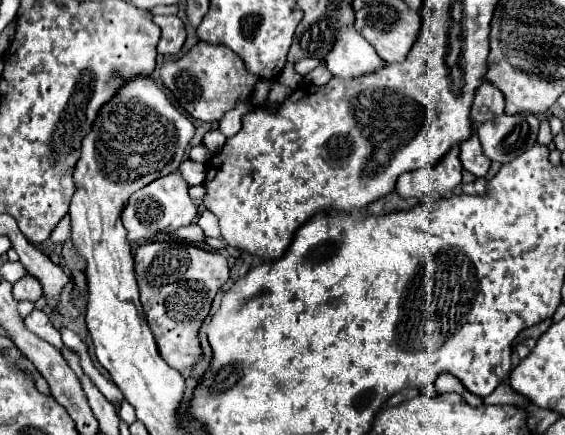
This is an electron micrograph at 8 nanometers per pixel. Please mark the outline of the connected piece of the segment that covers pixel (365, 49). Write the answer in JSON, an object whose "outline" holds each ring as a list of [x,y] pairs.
{"outline":[[[351,23],[337,33],[335,45],[325,57],[325,65],[335,77],[351,79],[379,69],[379,65],[383,65],[383,59],[377,57],[369,41],[361,37],[361,33],[357,33]]]}

